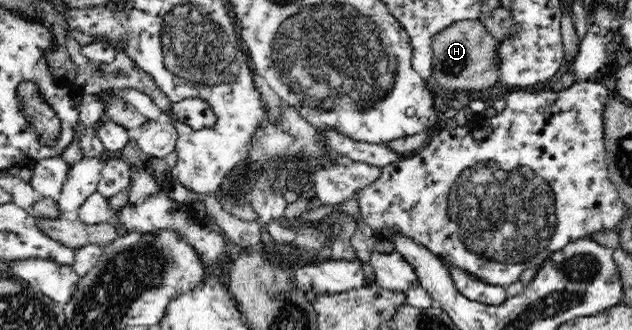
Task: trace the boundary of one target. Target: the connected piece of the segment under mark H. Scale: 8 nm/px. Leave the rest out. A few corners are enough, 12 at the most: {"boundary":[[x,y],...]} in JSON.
{"boundary":[[479,20],[431,37],[431,85],[498,85],[496,38]]}

